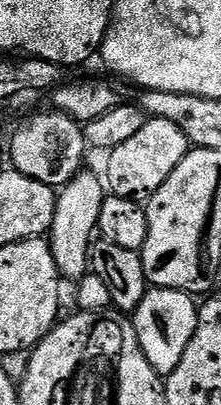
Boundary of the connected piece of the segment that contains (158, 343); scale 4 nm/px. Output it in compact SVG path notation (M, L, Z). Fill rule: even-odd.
M153 287L146 290L143 301L136 311L132 312L131 322L139 345L147 357L147 361L155 368L158 375L168 377L175 365L183 361L183 349L191 345L191 337L197 324L198 304L194 296L185 291L176 291L166 287Z

